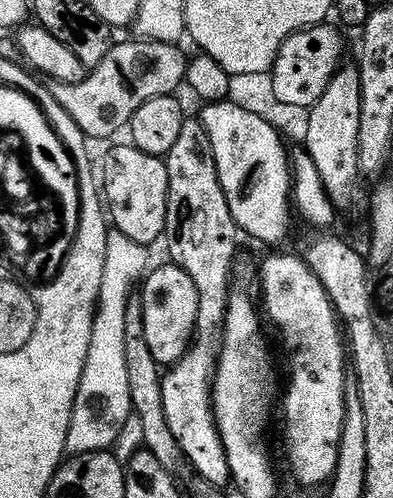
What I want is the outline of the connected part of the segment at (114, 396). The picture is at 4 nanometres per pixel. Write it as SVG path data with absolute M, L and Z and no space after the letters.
M109 228L106 255L102 259L102 283L90 327L90 347L86 347L86 359L82 363L82 375L78 379L64 440L64 448L69 454L107 450L123 431L128 417L130 421L133 416L130 382L126 379L126 303L149 268L148 252L149 246L134 243L134 239L122 235L122 231Z

